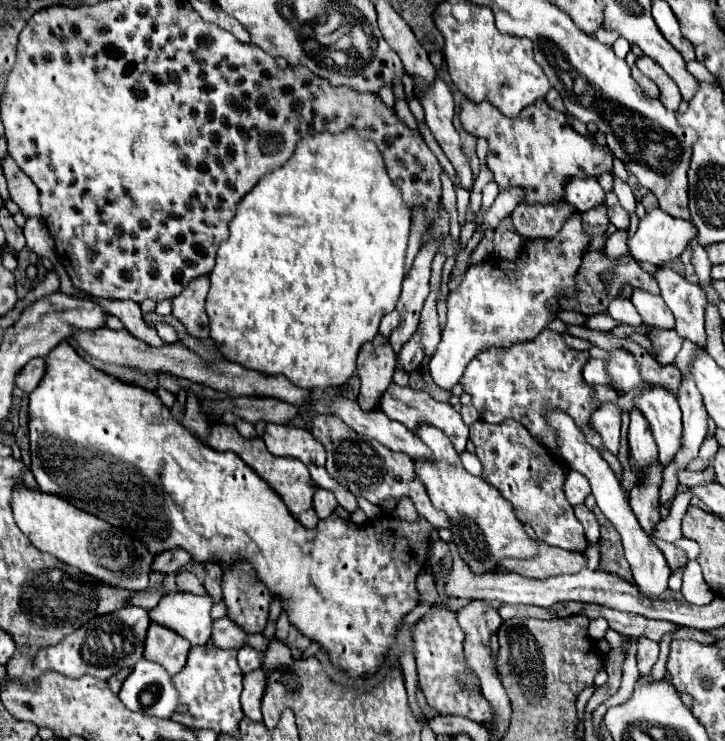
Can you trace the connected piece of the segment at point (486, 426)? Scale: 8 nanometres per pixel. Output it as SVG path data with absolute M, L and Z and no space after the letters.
M512 419L502 421L500 425L476 421L470 425L470 439L476 445L476 455L484 467L482 477L514 505L516 517L522 523L532 525L538 539L568 551L584 551L588 547L584 529L580 521L576 521L572 505L564 497L564 481L568 471L532 439L524 425Z

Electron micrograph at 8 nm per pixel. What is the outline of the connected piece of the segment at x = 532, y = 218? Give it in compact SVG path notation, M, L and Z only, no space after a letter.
M520 203L512 211L512 221L516 231L522 237L554 237L558 229L562 229L564 221L572 215L574 207L568 203L556 203L556 205L526 205Z

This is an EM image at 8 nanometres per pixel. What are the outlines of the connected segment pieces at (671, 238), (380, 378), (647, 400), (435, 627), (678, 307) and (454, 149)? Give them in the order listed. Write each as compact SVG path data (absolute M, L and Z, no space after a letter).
M652 209L640 221L636 235L628 241L630 255L638 261L664 265L680 257L696 233L690 221L674 219L662 209Z
M376 335L372 341L362 345L358 353L360 409L378 411L380 397L384 395L384 389L388 389L388 385L392 383L394 369L396 369L396 353L392 351L386 337Z
M648 389L636 397L636 407L650 423L652 435L658 443L658 457L662 465L668 465L680 451L680 407L676 397L664 389Z
M432 607L428 615L418 621L414 629L414 645L416 645L416 665L420 675L420 687L428 699L428 705L434 707L442 715L462 715L476 723L484 723L492 717L492 709L488 701L484 701L480 691L464 691L462 685L456 681L456 673L468 671L464 665L464 631L456 621L456 613L440 607Z
M658 267L654 279L660 287L660 297L676 317L676 333L684 339L704 345L704 305L706 297L700 293L700 285L688 283L670 267Z
M436 79L434 85L424 93L424 97L420 97L420 103L426 111L426 125L434 133L434 137L436 137L438 145L442 147L444 155L454 165L456 175L460 179L460 185L466 191L472 191L474 177L472 177L472 169L468 165L468 159L462 153L460 135L452 125L454 99L452 99L452 93L450 93L448 85L442 79Z

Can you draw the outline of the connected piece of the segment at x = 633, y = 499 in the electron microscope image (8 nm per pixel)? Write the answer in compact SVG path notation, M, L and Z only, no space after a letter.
M660 465L660 473L652 469L652 473L648 473L648 481L644 481L644 485L636 485L630 491L630 507L648 535L652 535L654 525L660 521L658 495L660 495L660 485L662 485L662 469L664 469L662 465Z

